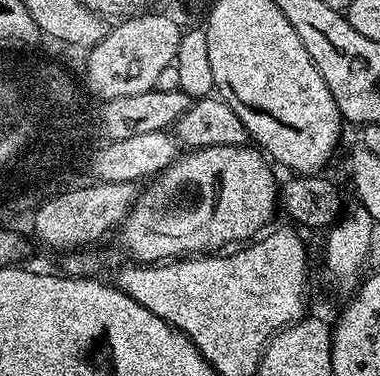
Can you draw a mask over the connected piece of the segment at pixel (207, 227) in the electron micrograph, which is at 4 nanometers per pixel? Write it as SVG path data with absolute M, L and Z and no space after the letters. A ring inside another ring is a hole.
M241 144L208 146L186 150L183 153L183 156L182 153L175 155L174 159L149 181L151 184L143 192L141 189L140 195L120 225L122 244L126 247L131 261L140 264L161 264L167 260L217 253L227 246L257 237L267 227L265 224L273 218L274 208L276 212L279 207L280 188L276 180L274 184L274 176L270 173L271 165L253 147Z

